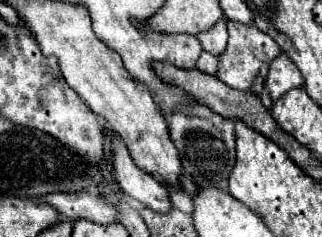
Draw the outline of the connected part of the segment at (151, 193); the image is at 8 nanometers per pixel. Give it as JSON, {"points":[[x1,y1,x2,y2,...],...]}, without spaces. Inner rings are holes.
{"points":[[113,137,113,141,115,141,113,165,115,165,117,183,121,185,121,189,157,213,169,213,171,199,169,199,167,187,163,183,155,181,149,173,141,171,133,163,127,147,123,145,123,141,119,137]]}

